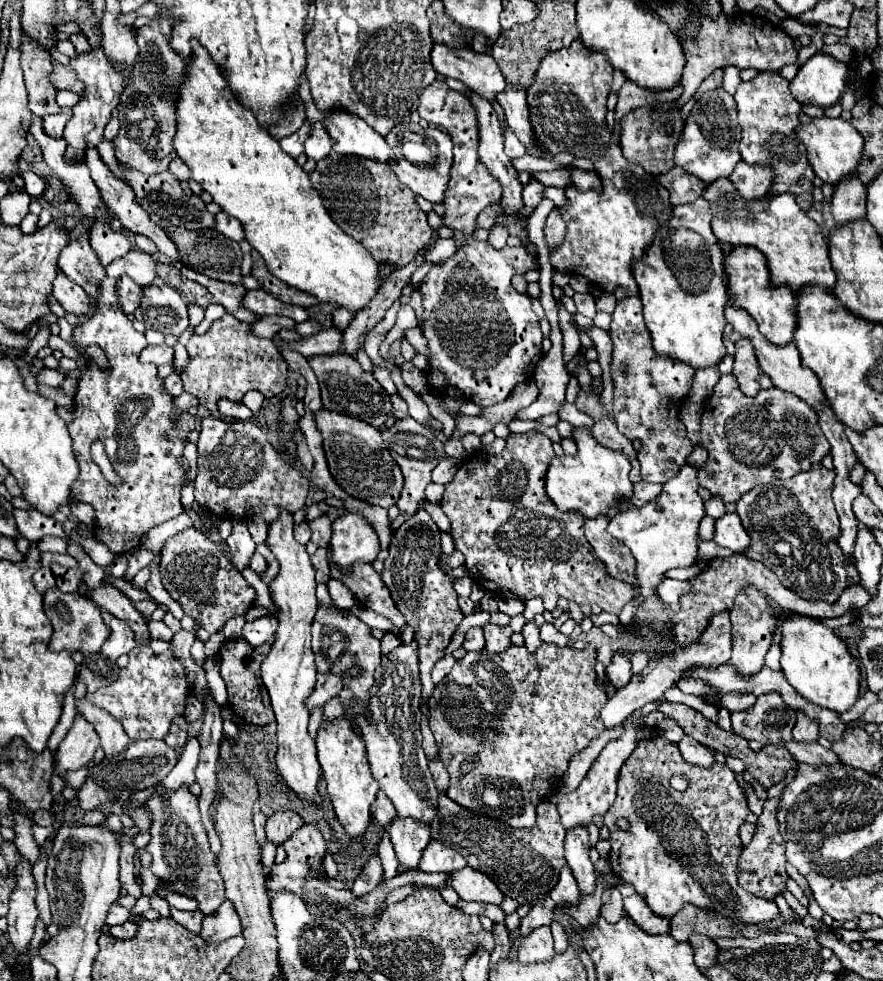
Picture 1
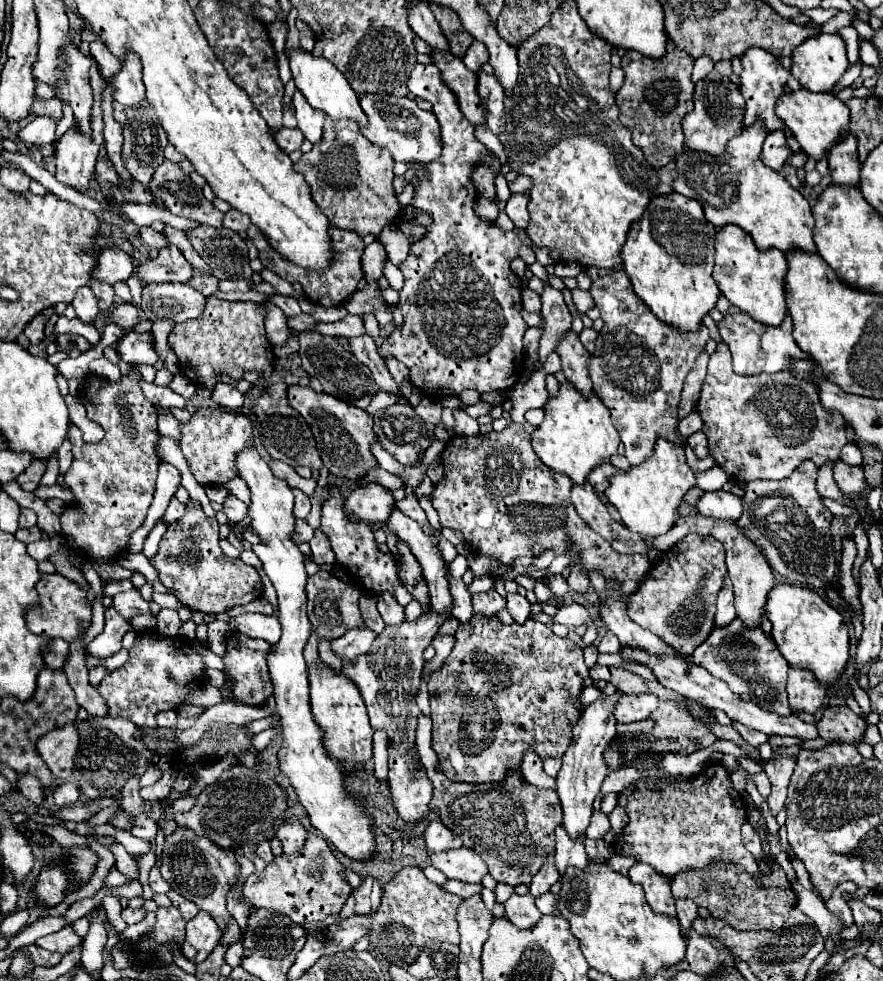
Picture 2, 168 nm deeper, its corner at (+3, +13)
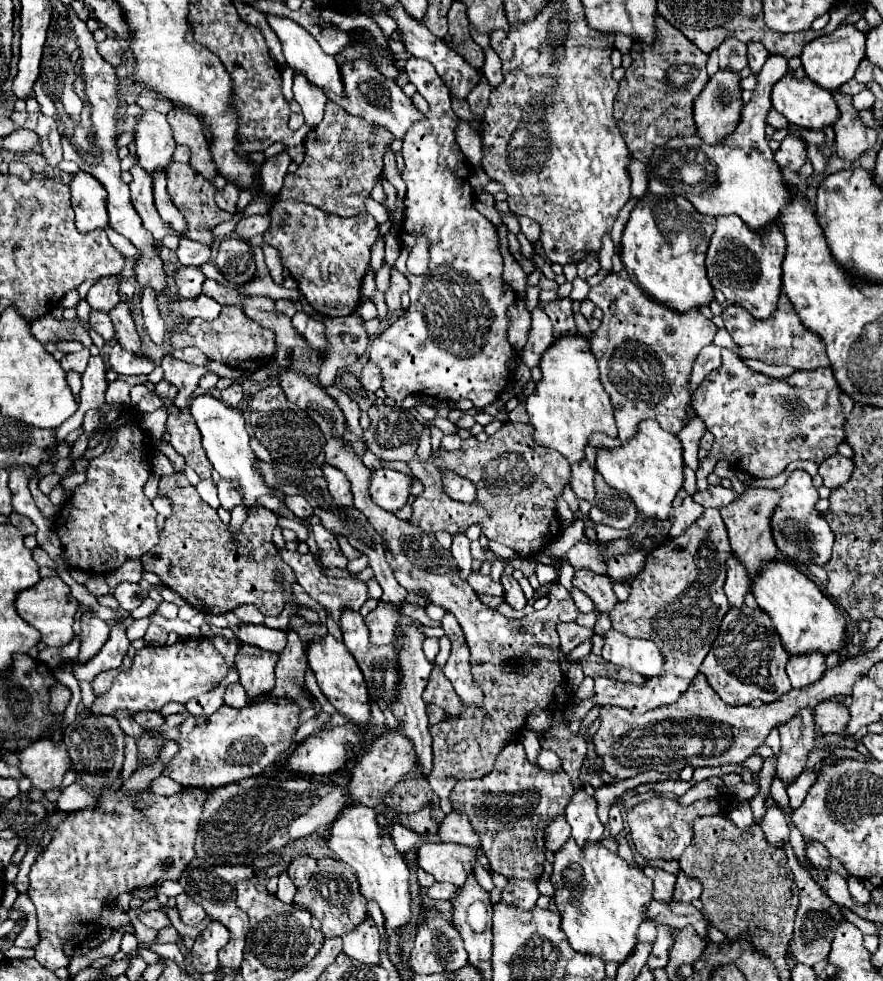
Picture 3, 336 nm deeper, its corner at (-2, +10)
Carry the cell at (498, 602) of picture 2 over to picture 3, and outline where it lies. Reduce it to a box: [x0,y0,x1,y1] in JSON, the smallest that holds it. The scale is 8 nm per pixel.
[467,573,503,597]

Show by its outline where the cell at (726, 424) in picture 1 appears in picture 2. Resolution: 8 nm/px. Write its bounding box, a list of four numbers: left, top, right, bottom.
[696,342,848,482]

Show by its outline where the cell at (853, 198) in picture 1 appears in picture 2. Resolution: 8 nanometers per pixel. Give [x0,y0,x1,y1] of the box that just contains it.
[828,132,860,184]

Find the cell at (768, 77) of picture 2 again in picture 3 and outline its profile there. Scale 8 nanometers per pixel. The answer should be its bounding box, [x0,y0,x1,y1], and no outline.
[747,43,769,77]

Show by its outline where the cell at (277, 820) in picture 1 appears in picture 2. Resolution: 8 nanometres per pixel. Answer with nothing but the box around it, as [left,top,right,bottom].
[276,820,306,858]

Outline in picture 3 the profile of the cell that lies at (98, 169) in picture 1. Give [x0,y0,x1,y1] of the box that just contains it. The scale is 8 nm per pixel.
[175,265,203,299]

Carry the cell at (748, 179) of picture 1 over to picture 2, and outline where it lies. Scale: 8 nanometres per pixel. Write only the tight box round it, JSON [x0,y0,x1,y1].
[760,130,794,170]

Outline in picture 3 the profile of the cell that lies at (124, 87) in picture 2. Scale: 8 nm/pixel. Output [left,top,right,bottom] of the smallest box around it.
[135,109,175,173]

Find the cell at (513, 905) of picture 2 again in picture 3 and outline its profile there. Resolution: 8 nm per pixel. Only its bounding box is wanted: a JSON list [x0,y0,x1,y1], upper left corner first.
[501,881,539,909]

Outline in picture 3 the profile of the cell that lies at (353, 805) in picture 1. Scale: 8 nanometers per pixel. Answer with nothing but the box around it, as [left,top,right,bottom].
[307,635,371,729]

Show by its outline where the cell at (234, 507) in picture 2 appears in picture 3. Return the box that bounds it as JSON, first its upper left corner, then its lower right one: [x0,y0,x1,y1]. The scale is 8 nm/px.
[217,481,241,511]

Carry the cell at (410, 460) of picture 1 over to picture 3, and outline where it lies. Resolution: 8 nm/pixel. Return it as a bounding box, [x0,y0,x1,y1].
[365,405,425,463]

